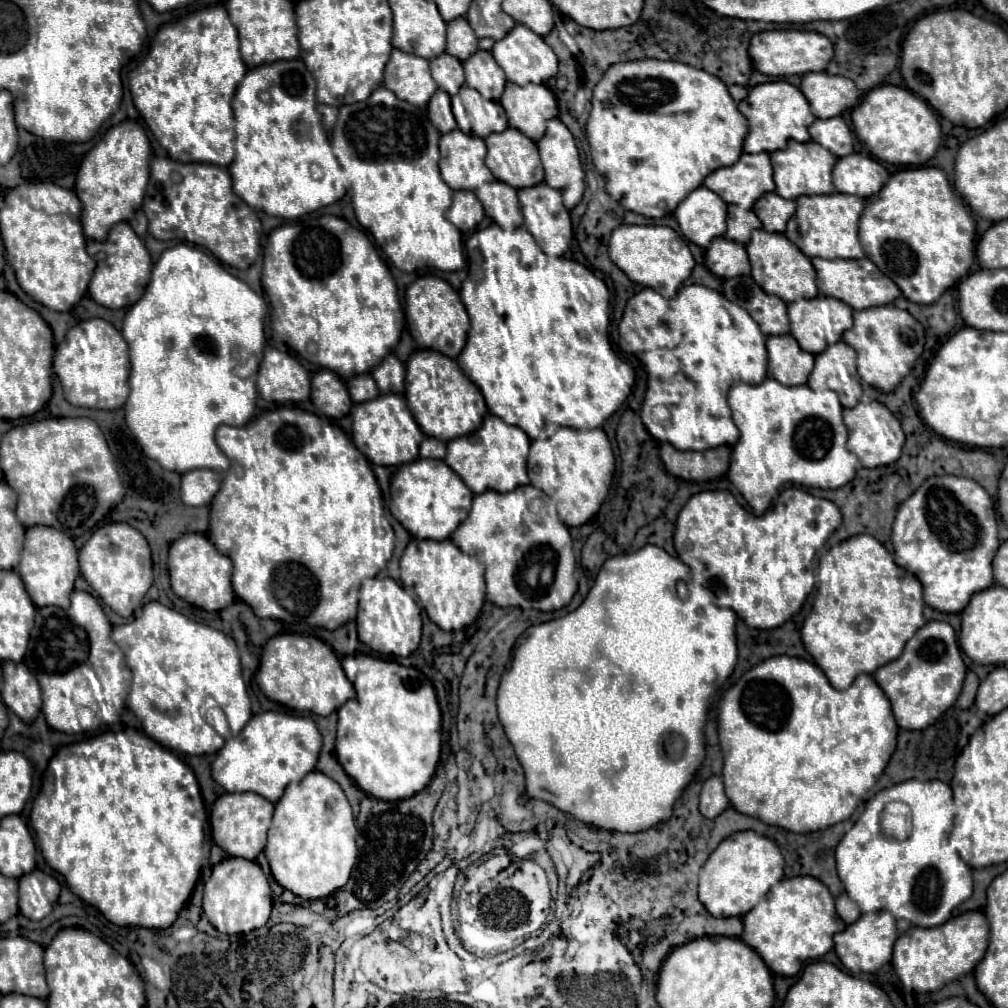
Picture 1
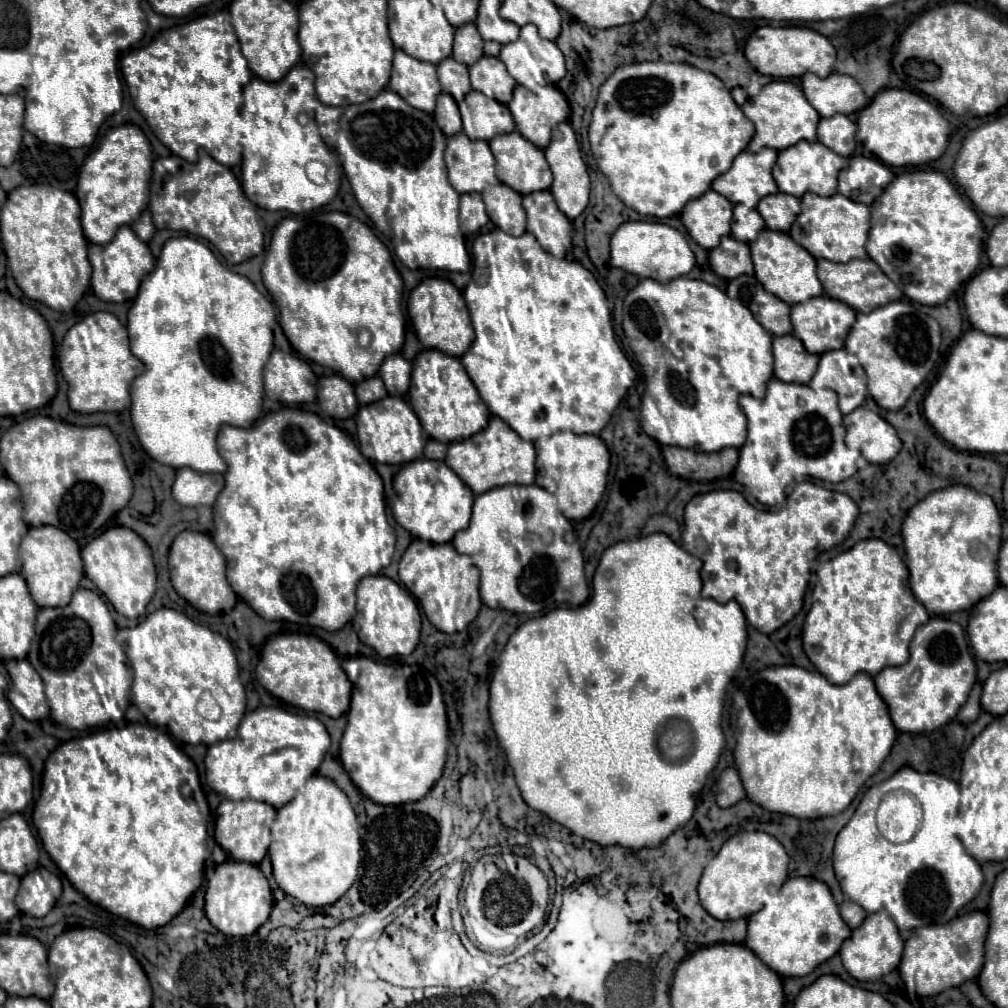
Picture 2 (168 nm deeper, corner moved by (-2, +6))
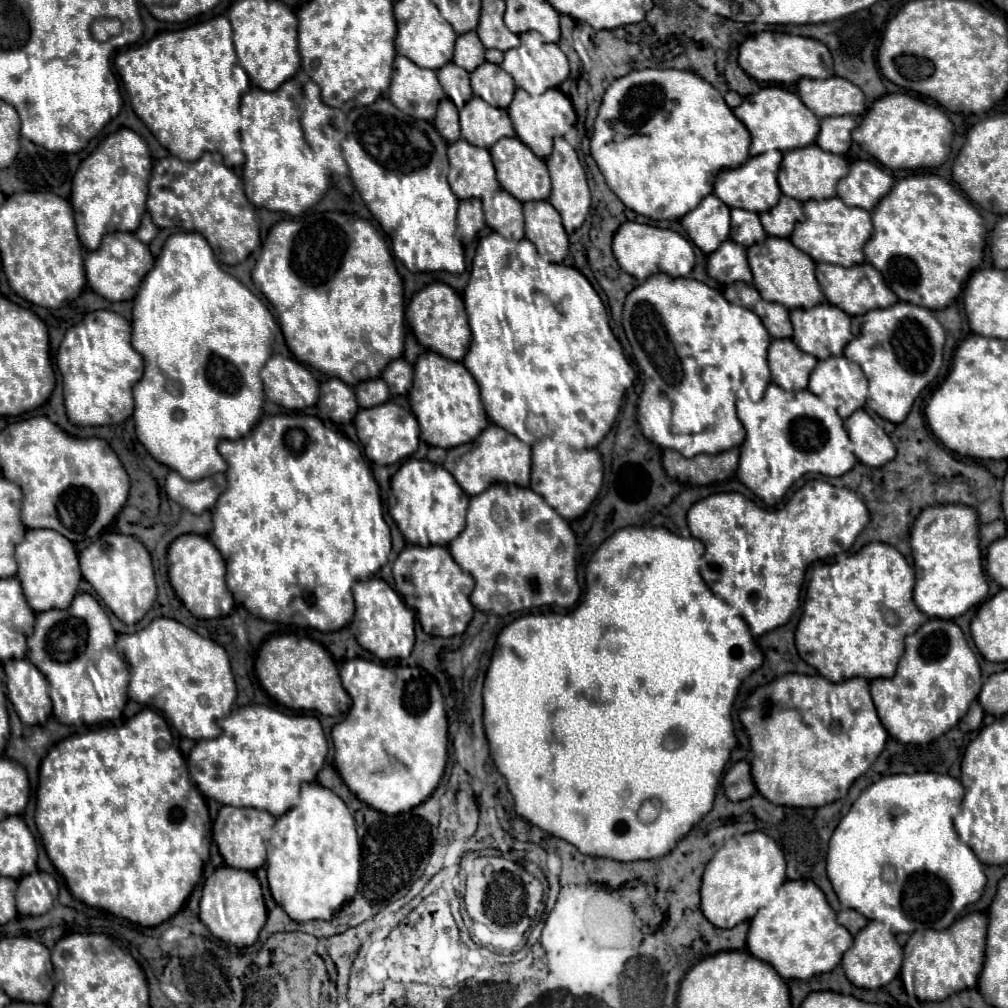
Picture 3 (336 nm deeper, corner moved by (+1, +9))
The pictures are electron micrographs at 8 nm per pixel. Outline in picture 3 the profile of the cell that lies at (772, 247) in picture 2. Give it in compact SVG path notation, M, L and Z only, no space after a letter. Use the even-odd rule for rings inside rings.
M766 237L766 241L754 243L752 247L748 247L748 263L754 275L754 285L756 289L760 289L760 295L766 301L776 301L786 309L812 307L826 301L814 275L816 263L804 251L796 249L790 239Z

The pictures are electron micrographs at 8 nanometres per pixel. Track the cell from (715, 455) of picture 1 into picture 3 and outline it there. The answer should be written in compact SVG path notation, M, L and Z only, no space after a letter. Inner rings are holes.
M664 449L662 465L666 473L680 483L708 485L732 477L736 473L738 455L738 449L728 449L716 455L696 455L692 459L686 459L672 449Z

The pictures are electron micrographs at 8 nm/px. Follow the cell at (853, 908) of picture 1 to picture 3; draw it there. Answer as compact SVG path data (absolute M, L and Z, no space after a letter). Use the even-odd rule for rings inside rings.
M844 909L844 911L840 911L840 913L838 913L838 921L840 921L840 925L844 925L852 935L856 935L856 933L868 923L868 919L866 919L864 915L860 915L858 911L854 911L854 909Z

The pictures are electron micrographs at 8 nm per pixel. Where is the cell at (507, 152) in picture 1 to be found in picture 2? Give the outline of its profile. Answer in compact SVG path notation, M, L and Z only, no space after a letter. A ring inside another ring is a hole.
M517 130L509 132L509 134L499 134L495 136L491 142L491 152L497 160L497 176L503 184L507 184L509 188L515 188L515 192L519 192L521 196L525 196L527 192L541 192L541 190L549 190L551 186L551 170L547 166L545 154L541 148L533 146L529 140L525 140Z

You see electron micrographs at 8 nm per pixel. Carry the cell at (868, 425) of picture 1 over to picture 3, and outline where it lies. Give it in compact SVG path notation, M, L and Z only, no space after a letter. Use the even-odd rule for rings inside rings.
M864 409L854 411L844 421L844 429L848 431L848 437L854 445L854 453L860 463L870 467L880 467L894 459L896 455L894 443Z

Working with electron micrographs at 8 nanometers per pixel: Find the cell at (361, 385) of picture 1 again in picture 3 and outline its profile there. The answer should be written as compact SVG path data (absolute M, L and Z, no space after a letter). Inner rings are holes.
M372 379L372 381L362 381L360 385L354 387L356 399L360 407L368 407L368 405L380 405L384 401L390 399L388 393L388 385L384 385L382 379Z

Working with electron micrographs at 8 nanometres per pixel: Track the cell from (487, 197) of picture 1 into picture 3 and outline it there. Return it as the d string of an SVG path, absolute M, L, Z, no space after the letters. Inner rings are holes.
M496 189L496 193L484 193L482 197L486 225L508 239L520 241L524 237L524 215L522 203L508 191Z

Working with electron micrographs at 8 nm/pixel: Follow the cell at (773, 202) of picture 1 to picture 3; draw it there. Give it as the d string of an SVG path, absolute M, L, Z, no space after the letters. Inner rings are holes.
M780 195L778 203L774 207L770 207L764 213L760 213L760 221L762 221L762 225L764 225L768 235L790 237L794 225L798 221L804 221L802 203L792 199L792 197L788 197L788 195Z

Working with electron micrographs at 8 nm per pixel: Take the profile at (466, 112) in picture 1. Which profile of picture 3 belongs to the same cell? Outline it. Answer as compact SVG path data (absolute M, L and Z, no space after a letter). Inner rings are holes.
M472 97L459 111L461 138L476 147L490 149L502 137L514 137L514 127L506 109L492 107L480 97Z

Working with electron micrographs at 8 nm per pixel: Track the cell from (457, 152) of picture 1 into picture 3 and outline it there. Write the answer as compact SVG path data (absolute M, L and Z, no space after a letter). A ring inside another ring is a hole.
M460 139L448 145L448 183L458 199L482 197L500 189L488 149Z

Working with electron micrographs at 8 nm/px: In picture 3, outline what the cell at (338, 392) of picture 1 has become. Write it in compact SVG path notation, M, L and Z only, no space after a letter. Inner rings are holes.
M336 377L320 383L317 407L333 423L350 423L358 411L354 389Z

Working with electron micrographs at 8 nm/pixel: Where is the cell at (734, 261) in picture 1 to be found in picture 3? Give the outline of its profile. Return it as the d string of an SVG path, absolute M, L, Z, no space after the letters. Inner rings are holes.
M726 239L714 253L708 255L708 273L712 279L728 285L732 281L752 283L752 271L746 259L746 247Z

